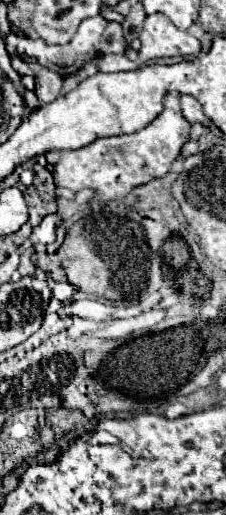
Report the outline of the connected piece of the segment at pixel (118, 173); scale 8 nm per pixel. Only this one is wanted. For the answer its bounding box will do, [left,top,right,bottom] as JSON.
[54,94,190,200]

